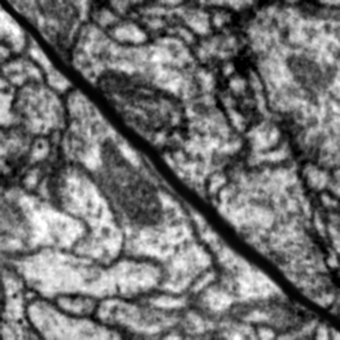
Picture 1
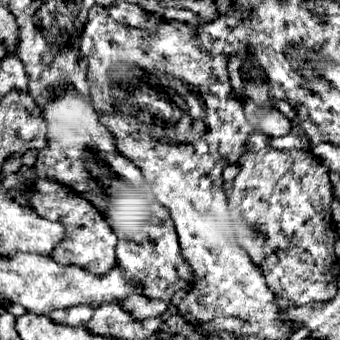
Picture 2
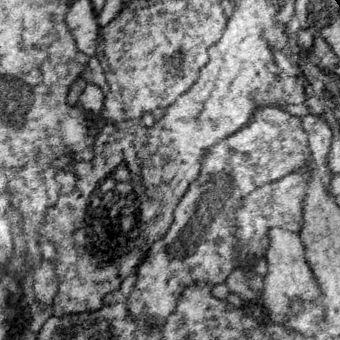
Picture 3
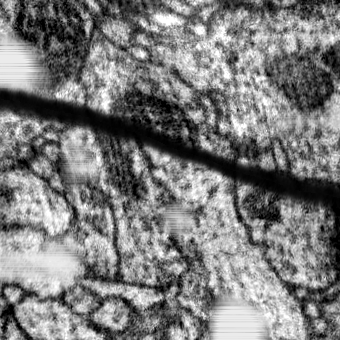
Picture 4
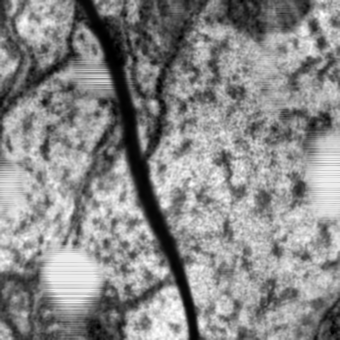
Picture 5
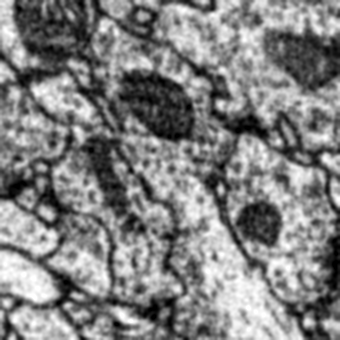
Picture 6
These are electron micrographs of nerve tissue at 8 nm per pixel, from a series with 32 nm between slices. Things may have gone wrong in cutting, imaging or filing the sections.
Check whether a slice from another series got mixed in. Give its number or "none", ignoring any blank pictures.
5

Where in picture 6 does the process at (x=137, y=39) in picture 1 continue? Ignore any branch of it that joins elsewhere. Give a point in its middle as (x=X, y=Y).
(x=115, y=4)

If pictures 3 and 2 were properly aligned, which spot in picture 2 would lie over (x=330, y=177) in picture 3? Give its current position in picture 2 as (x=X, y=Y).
(x=93, y=305)

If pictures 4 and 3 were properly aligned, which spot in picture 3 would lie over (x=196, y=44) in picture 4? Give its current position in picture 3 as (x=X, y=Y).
(x=16, y=206)

